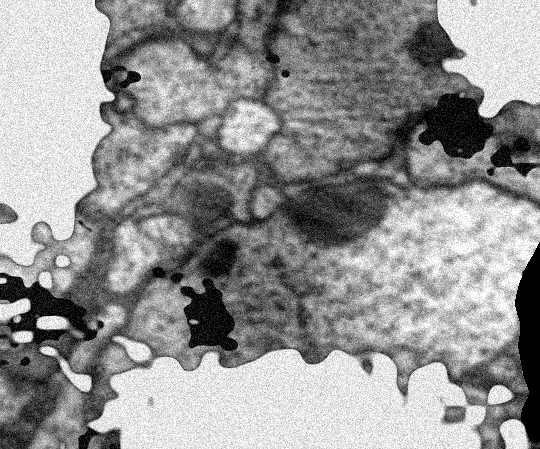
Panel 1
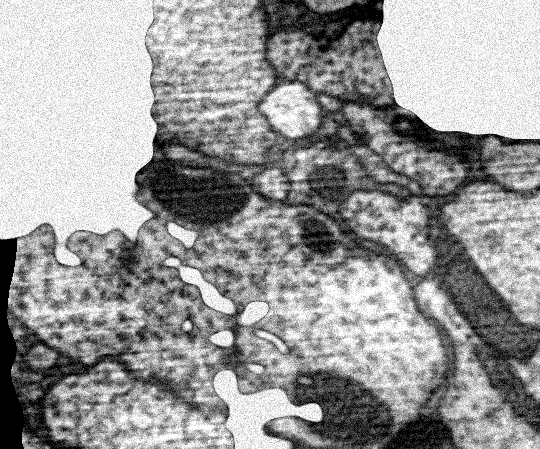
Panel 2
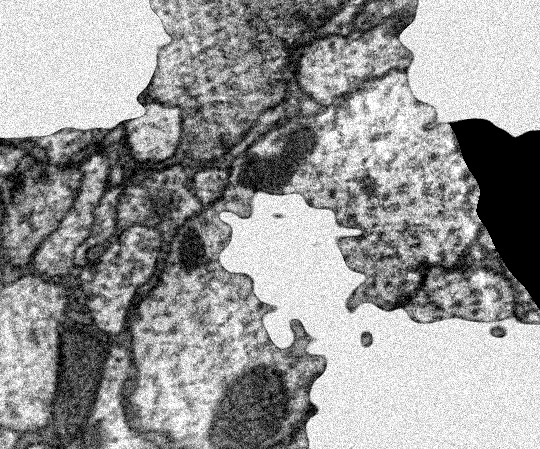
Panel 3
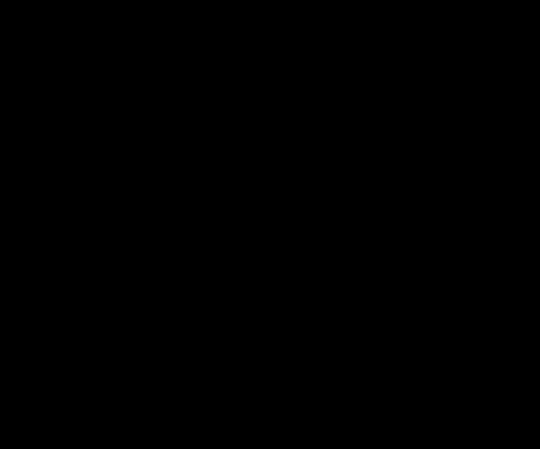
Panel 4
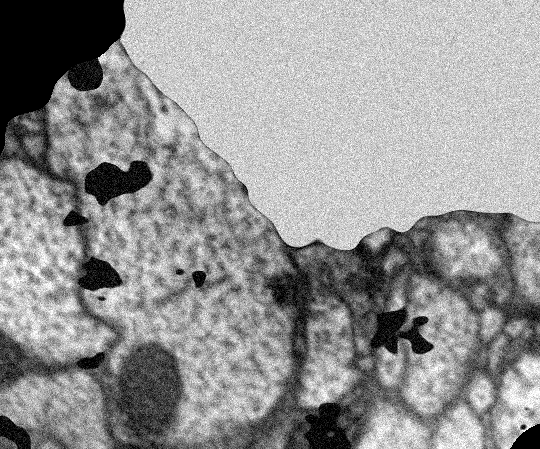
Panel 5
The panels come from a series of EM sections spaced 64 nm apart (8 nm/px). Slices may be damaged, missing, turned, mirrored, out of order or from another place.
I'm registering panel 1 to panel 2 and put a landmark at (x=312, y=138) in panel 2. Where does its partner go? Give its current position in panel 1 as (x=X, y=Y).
(x=227, y=159)

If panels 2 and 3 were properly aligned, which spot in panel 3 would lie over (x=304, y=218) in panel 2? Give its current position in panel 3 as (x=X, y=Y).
(x=192, y=230)

